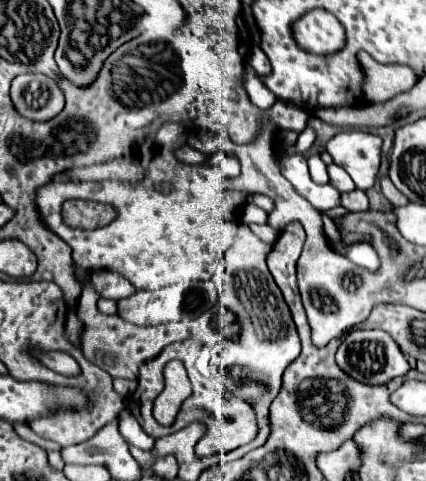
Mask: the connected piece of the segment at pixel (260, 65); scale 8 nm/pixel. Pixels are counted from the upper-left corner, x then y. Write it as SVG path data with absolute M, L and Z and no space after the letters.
M258 45L250 49L250 53L248 53L248 63L256 69L258 75L268 75L268 73L272 71L272 67L270 67L270 63L268 63L264 51L262 51Z

